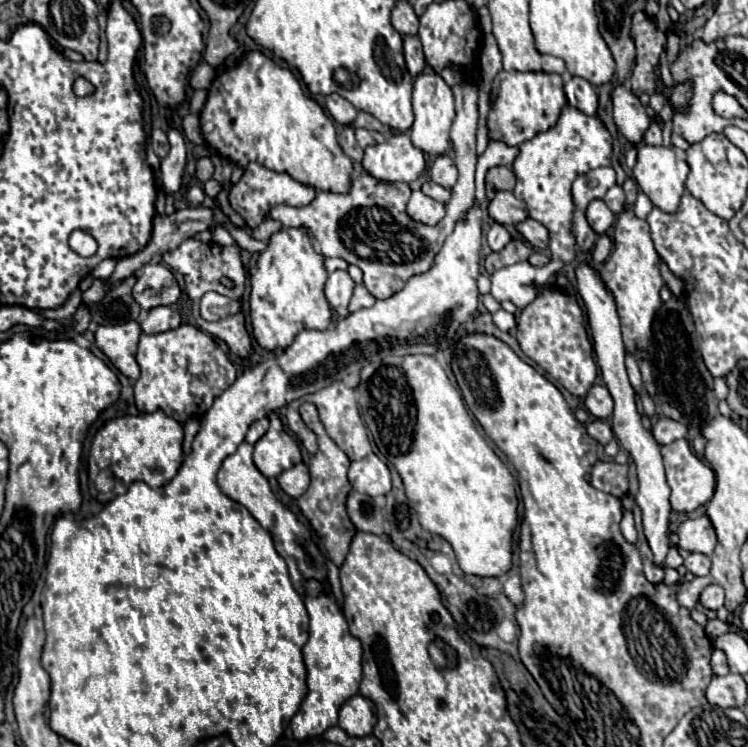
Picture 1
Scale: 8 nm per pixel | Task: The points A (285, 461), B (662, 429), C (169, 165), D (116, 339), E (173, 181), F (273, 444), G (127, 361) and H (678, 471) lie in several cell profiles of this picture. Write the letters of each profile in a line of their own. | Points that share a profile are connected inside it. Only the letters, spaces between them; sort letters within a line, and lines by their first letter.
A F
B
C E
D G
H

